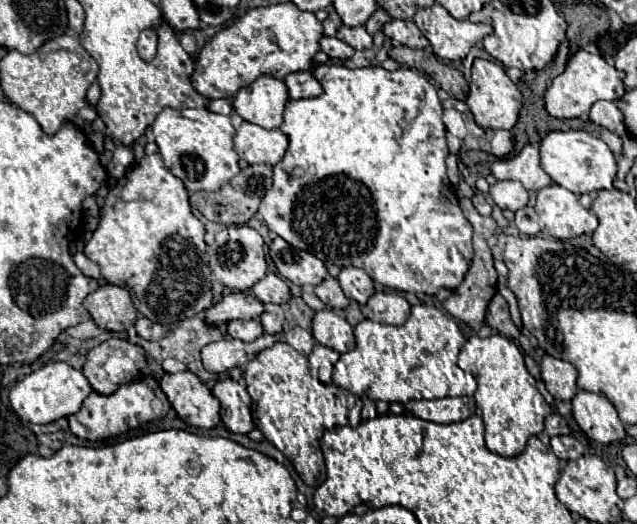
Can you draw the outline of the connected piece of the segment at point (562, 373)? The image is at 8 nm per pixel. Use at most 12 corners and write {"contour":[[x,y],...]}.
{"contour":[[543,356],[541,378],[555,400],[577,394],[577,370]]}

